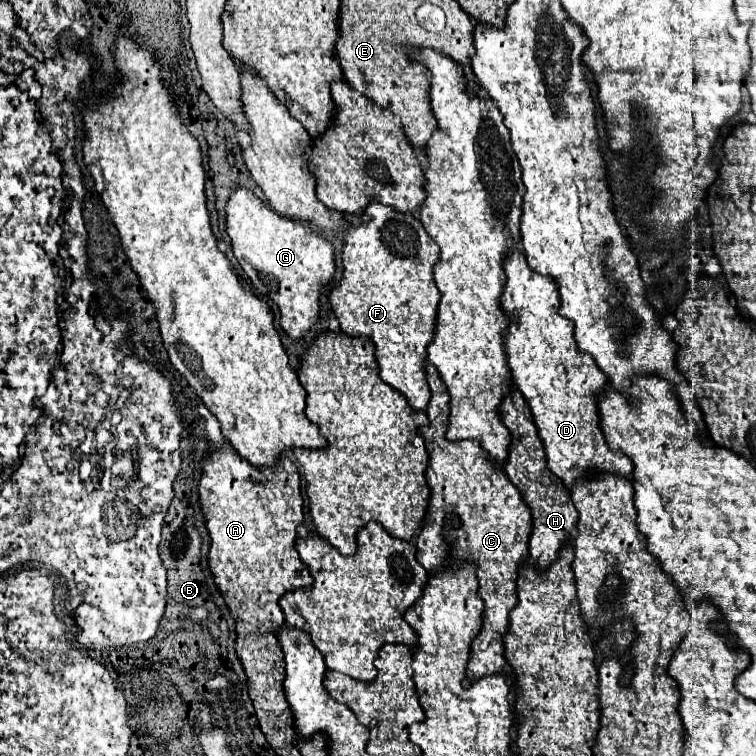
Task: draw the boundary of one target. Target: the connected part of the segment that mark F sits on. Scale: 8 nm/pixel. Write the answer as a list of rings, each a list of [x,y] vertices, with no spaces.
[[[372,201],[362,215],[348,215],[350,229],[344,235],[344,275],[336,289],[330,293],[330,305],[346,335],[368,337],[376,345],[376,357],[380,363],[380,377],[390,387],[398,389],[414,411],[424,411],[430,401],[430,389],[426,381],[426,357],[428,345],[436,331],[436,315],[440,289],[434,281],[434,265],[440,257],[440,247],[430,241],[422,223],[404,213],[396,213],[390,207]]]

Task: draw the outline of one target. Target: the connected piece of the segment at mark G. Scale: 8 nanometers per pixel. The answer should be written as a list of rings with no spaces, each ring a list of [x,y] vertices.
[[[236,189],[226,205],[232,249],[252,285],[268,295],[280,309],[280,325],[292,341],[310,335],[320,317],[320,297],[336,273],[334,247],[310,225],[286,219],[268,209],[254,193]]]

